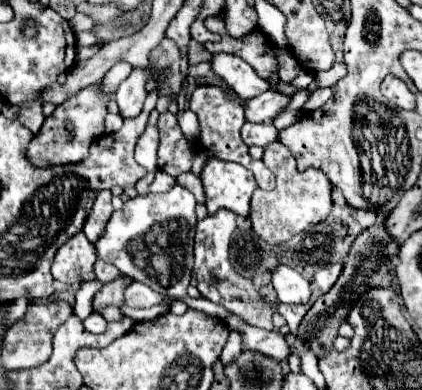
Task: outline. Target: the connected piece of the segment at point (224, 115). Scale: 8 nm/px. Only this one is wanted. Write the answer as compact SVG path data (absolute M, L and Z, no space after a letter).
M198 87L192 97L190 97L190 109L198 115L198 125L200 125L200 139L194 143L194 165L192 165L192 173L196 177L200 177L200 171L204 169L204 165L208 163L208 159L216 157L222 161L234 161L244 165L246 169L250 169L258 181L258 187L264 191L270 191L274 187L274 175L272 171L268 171L268 167L262 161L256 161L250 157L248 153L248 145L242 141L240 137L240 129L246 123L244 119L244 109L234 103L228 101L224 95L224 91L220 87Z

